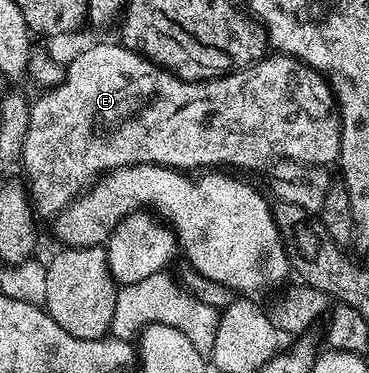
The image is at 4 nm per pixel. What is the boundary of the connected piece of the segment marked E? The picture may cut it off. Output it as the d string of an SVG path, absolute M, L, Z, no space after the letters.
M120 43L93 45L90 49L83 50L70 65L64 66L64 77L58 85L46 88L41 94L42 97L37 102L34 100L29 106L27 135L23 139L19 162L20 168L25 168L23 180L29 190L29 199L33 202L33 212L41 219L56 218L57 214L62 213L76 197L80 197L94 181L104 177L112 169L122 169L128 165L165 165L168 169L182 171L194 171L193 169L201 171L206 167L229 167L225 165L234 165L237 169L263 168L264 170L272 166L273 162L284 159L301 161L304 165L329 167L332 166L332 161L334 164L341 155L341 119L337 116L333 89L321 74L295 57L266 55L245 69L226 73L225 76L215 77L211 81L184 81L182 77L170 73L162 65L156 65L154 61L141 57Z

